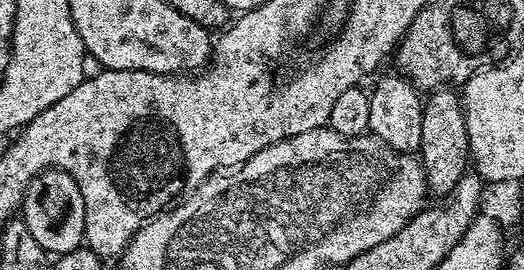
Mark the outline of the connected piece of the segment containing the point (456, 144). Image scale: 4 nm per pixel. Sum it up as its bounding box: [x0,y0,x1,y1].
[419,87,471,199]

